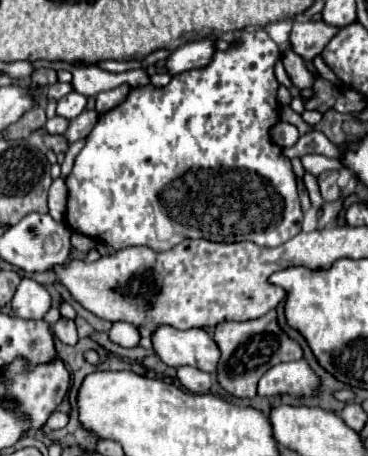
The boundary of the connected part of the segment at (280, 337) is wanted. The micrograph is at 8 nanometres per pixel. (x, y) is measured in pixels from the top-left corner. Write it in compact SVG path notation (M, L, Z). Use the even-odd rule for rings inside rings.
M276 309L252 321L218 323L214 329L214 341L222 351L218 363L218 381L228 393L236 397L254 397L256 385L268 367L284 361L302 359L302 347L280 329L276 319Z

